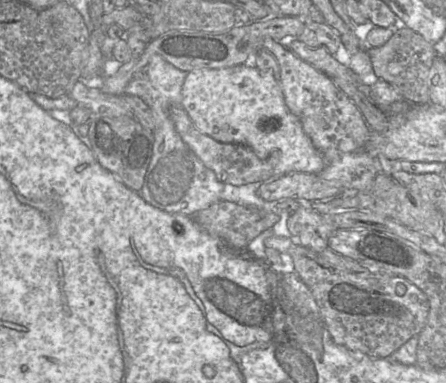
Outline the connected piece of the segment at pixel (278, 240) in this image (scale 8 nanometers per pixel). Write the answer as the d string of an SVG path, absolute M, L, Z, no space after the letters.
M272 235L265 241L265 247L280 254L288 254L294 264L294 272L309 287L320 309L321 318L332 340L345 348L360 352L372 358L388 358L412 336L418 335L427 323L429 300L426 294L406 278L383 273L353 273L324 266L317 252L293 242L290 237Z

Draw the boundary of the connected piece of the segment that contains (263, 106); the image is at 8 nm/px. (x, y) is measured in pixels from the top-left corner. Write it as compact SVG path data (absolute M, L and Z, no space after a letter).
M251 62L223 68L193 69L185 76L181 94L181 106L203 134L218 142L248 146L260 159L267 159L272 152L277 151L279 160L274 168L274 177L298 172L319 175L324 169L324 157L305 133L299 118L286 106L279 80L270 73L260 71Z

